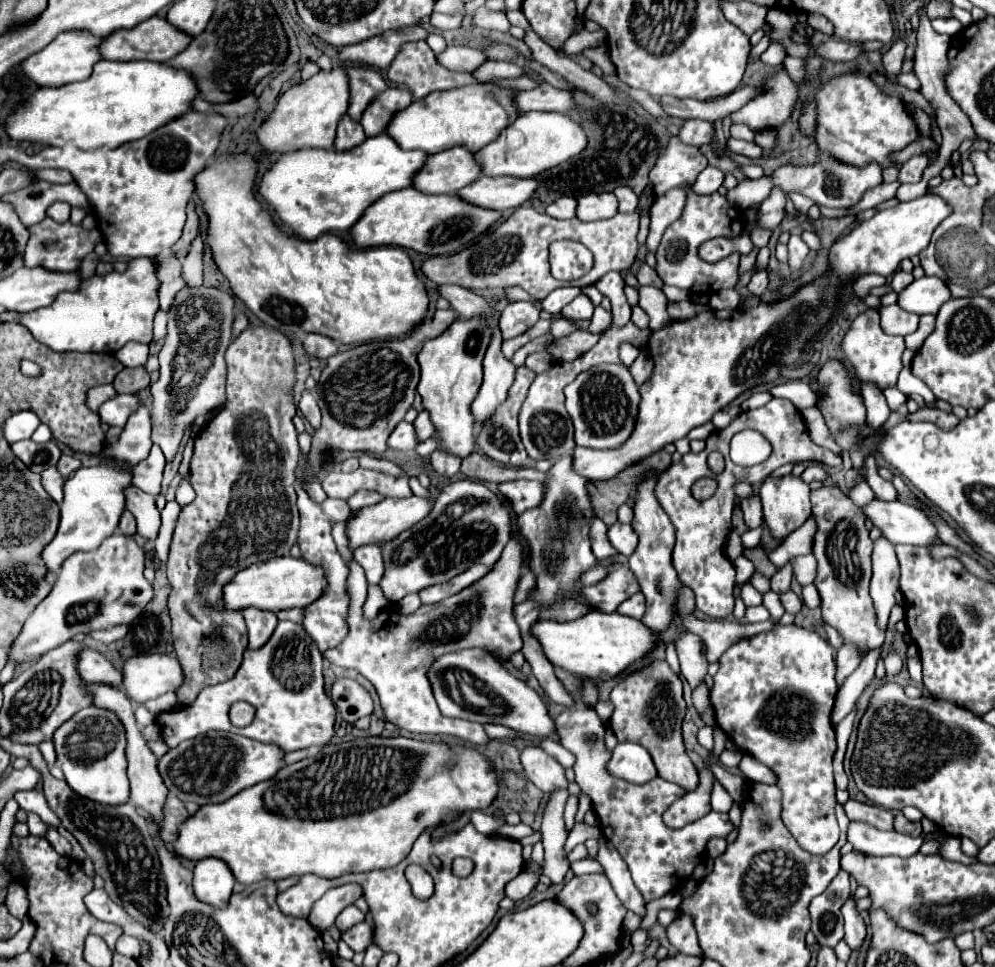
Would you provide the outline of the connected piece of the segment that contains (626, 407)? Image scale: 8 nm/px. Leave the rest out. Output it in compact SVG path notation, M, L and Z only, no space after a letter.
M597 365L583 371L565 387L567 411L575 427L575 445L589 449L617 449L633 433L639 407L639 387L625 365Z

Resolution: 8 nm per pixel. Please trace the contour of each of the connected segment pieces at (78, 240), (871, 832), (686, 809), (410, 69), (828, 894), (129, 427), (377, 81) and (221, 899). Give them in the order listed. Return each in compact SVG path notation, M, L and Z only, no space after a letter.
M45 217L41 223L29 227L29 241L23 253L23 263L25 267L45 267L49 271L75 271L81 263L81 259L93 251L95 243L101 241L101 233L99 229L93 229L91 233L85 231L81 225L73 225L71 221L65 223L57 223L51 217Z
M867 823L849 825L849 843L867 855L897 855L911 857L919 853L923 835L903 835L897 831L879 831Z
M709 769L701 771L701 783L695 791L685 793L685 797L677 799L667 813L663 815L663 821L669 827L683 827L689 821L697 821L703 815L707 815L711 811L711 803L709 803L709 793L711 793L711 783L713 783L713 773Z
M417 41L417 43L407 43L397 57L393 59L393 63L387 69L387 75L393 83L403 83L411 89L415 99L423 99L425 95L433 93L433 91L445 91L445 89L453 89L453 87L463 87L463 85L471 85L477 83L477 79L471 73L461 73L461 71L451 71L445 69L441 65L437 65L437 57L431 51L431 47L425 41Z
M841 869L831 885L811 901L811 931L815 933L819 945L835 947L843 939L843 917L839 909L849 895L849 873Z
M139 405L137 411L127 419L119 441L105 447L103 453L135 465L149 455L151 445L151 413L145 405Z
M347 65L343 67L347 77L349 77L349 115L353 119L359 119L365 107L371 103L371 99L381 93L387 83L379 75L379 71L369 69L369 67L357 67L357 65Z
M203 859L195 865L193 891L201 903L213 905L217 909L225 909L233 891L235 879L223 861Z

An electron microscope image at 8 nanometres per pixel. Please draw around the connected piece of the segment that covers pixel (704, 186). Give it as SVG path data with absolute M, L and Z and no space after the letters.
M705 167L697 181L693 183L693 191L699 193L699 195L709 195L709 193L715 193L723 183L723 171L715 169L715 167Z

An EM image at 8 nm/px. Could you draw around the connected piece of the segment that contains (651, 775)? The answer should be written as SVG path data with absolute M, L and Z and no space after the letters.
M619 743L611 753L607 769L613 773L613 777L621 777L637 785L643 785L657 777L657 769L651 761L649 751L637 743Z

